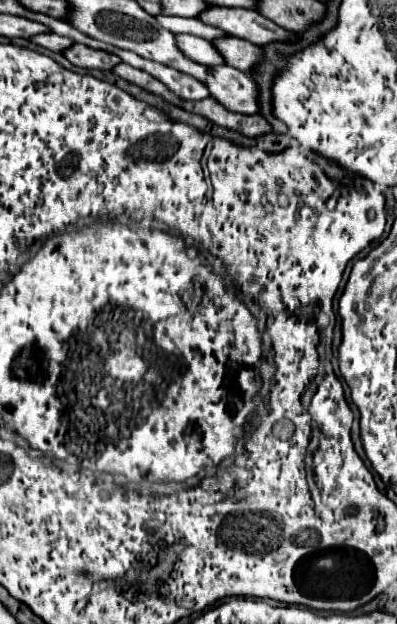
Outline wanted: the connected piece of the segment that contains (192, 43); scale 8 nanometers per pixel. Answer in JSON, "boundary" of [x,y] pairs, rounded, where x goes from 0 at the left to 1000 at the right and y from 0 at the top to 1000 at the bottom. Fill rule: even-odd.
{"boundary":[[[441,56],[441,59],[446,59],[446,72],[476,95],[491,95],[496,101],[521,104],[521,107],[567,101],[567,95],[557,91],[557,85],[542,79],[531,66],[501,63],[491,56]]]}

